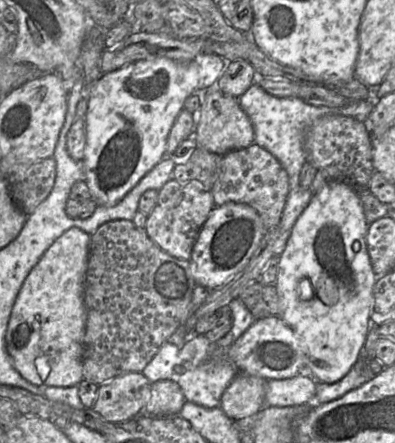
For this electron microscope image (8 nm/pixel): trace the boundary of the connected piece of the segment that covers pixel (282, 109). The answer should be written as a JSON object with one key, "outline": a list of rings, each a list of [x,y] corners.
{"outline":[[[256,83],[251,85],[247,89],[247,91],[238,98],[240,106],[245,111],[245,113],[247,114],[253,125],[254,135],[255,135],[254,143],[269,151],[281,163],[281,165],[283,166],[289,177],[289,193],[287,196],[280,224],[278,225],[278,237],[274,244],[273,256],[276,257],[281,256],[286,247],[287,241],[291,235],[291,231],[293,229],[295,222],[297,221],[301,213],[306,209],[313,196],[311,189],[302,188],[300,185],[300,173],[303,165],[307,161],[307,151],[305,148],[305,142],[307,133],[310,130],[310,128],[319,119],[330,115],[349,116],[358,121],[365,122],[370,113],[372,112],[376,102],[372,101],[371,97],[369,97],[366,100],[350,100],[350,101],[351,102],[349,104],[342,107],[314,106],[303,102],[301,99],[297,97],[279,98],[272,96]]]}

